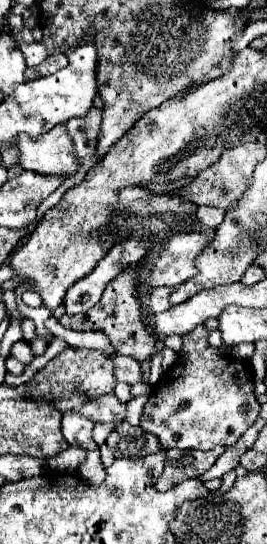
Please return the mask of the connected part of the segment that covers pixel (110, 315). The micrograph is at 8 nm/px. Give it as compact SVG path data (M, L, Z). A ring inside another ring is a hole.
M131 264L125 270L121 270L103 290L103 296L99 300L97 306L93 306L89 312L83 314L63 314L59 318L59 322L65 328L71 330L79 330L79 332L89 332L89 330L101 330L103 334L107 334L107 338L111 340L113 346L117 346L117 352L123 356L133 356L135 360L143 362L147 358L151 358L155 354L155 344L157 344L157 336L153 334L151 326L145 324L143 320L143 308L139 302L139 292L137 292L137 284L139 284L139 266Z

